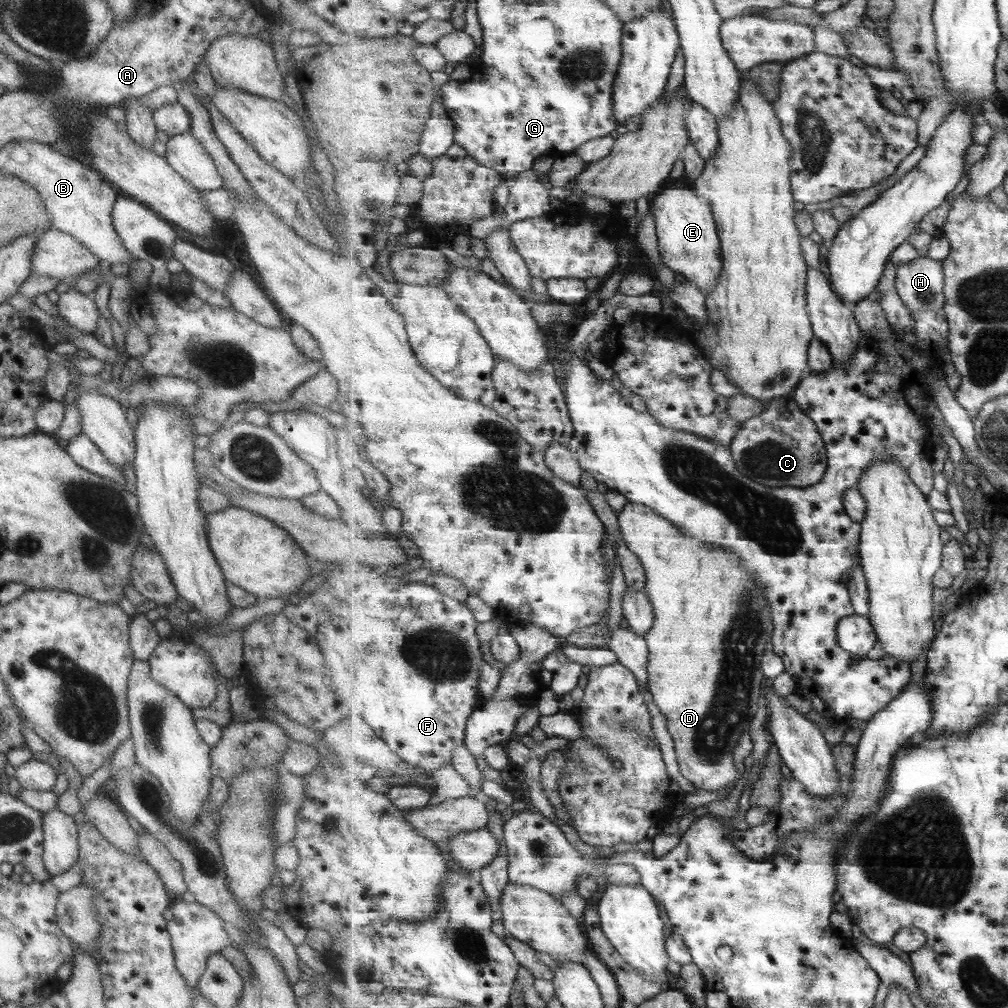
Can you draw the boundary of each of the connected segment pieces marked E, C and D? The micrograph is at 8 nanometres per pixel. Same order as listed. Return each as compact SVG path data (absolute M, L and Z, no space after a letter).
M668 180L653 199L651 214L655 220L658 248L662 262L674 272L688 277L704 293L710 292L720 281L723 272L722 240L713 208L698 195L693 186Z
M792 396L771 401L761 416L742 423L730 448L735 467L744 476L773 489L815 487L825 478L830 463L818 425Z
M628 501L622 514L617 516L622 537L643 563L648 578L646 592L656 616L653 628L645 636L650 650L648 688L666 717L678 768L699 790L725 791L734 786L740 776L734 750L757 714L761 682L766 679L762 660L774 631L770 604L767 597L759 594L759 580L754 574L749 576L752 572L734 552L683 533L679 526L643 503Z

